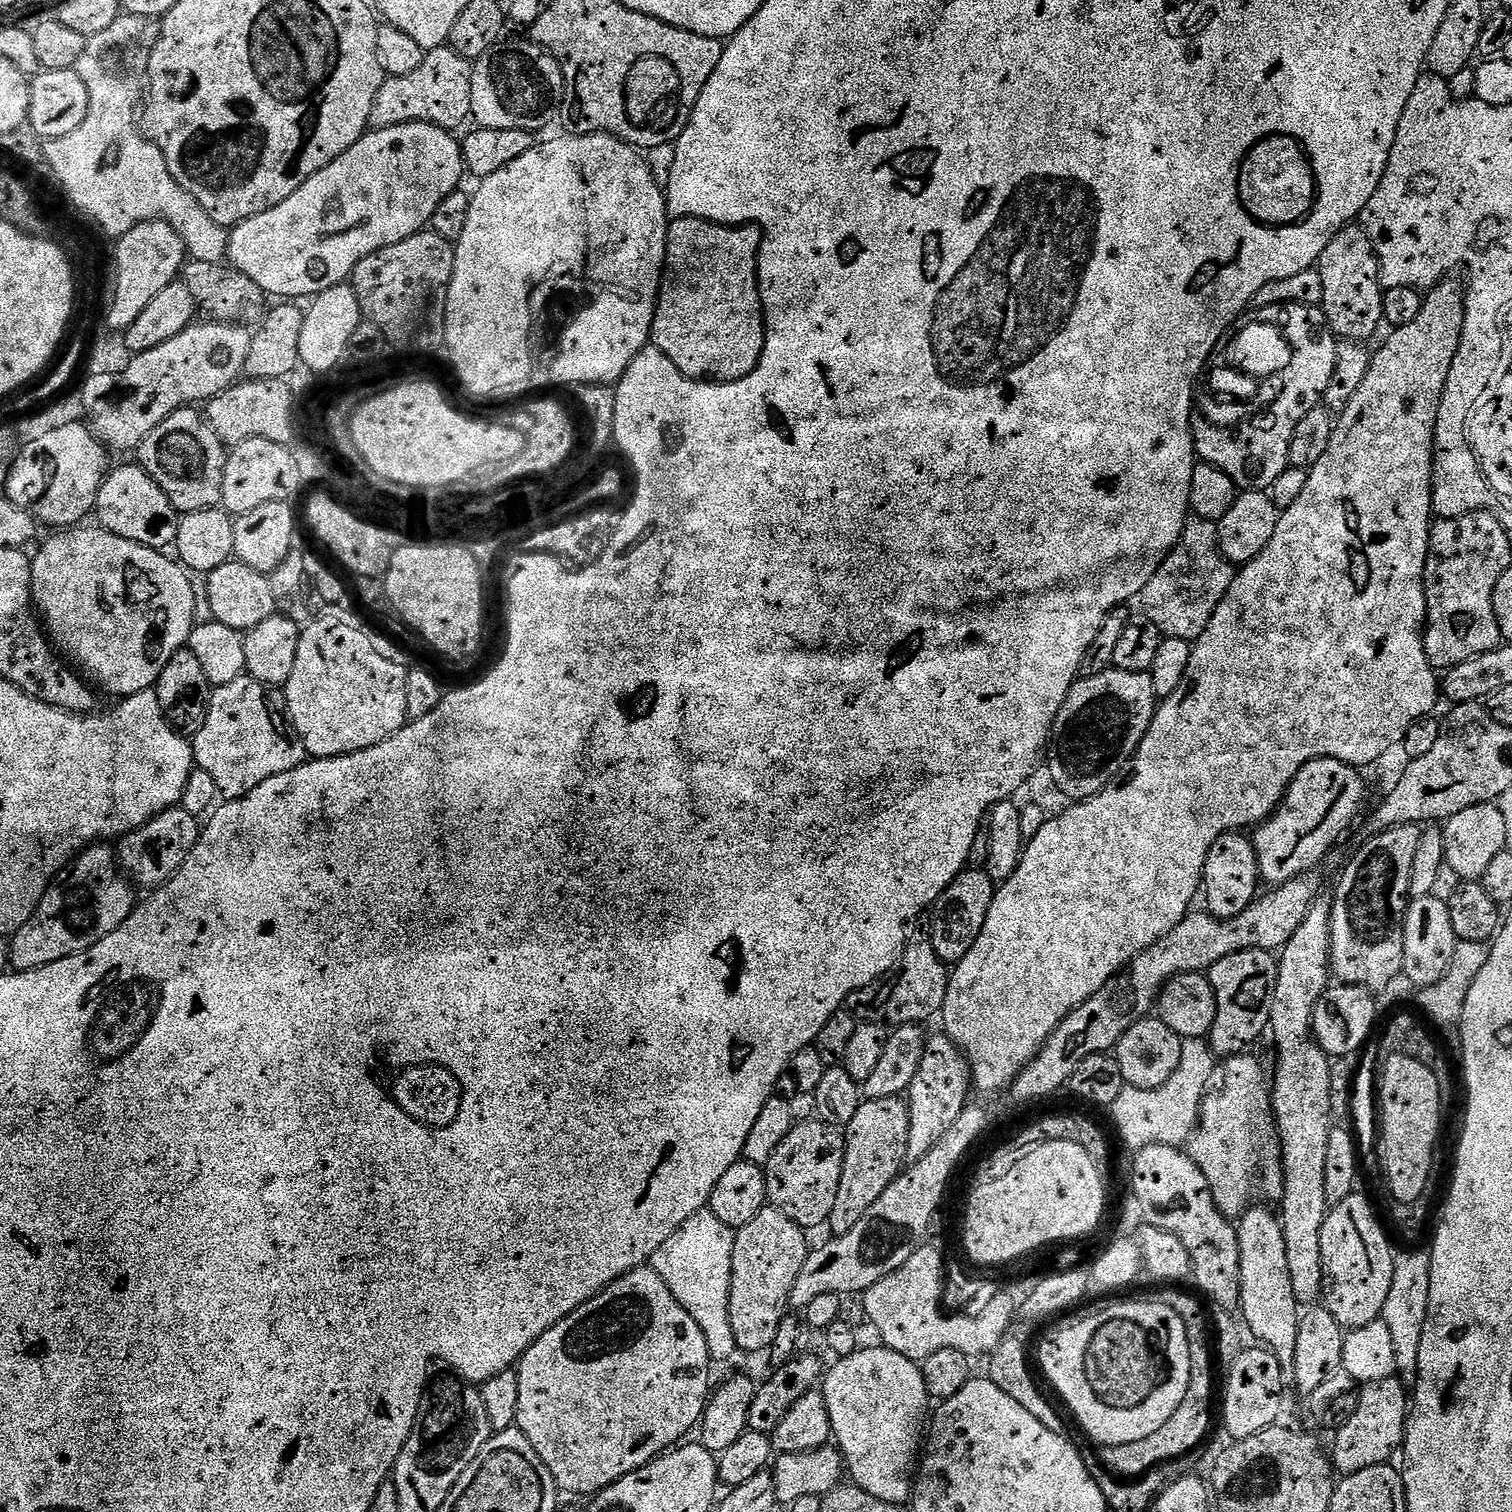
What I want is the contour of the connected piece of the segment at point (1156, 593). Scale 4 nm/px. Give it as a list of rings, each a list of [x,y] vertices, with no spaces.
[[[1189,519],[1175,548],[1164,558],[1160,569],[1150,578],[1138,597],[1143,615],[1165,637],[1195,642],[1206,630],[1214,610],[1230,590],[1234,575],[1233,565],[1220,554],[1218,528],[1211,520]]]

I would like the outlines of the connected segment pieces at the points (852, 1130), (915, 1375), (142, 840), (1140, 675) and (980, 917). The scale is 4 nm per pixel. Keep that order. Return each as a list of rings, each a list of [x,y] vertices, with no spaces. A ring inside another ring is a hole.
[[[894,1098],[865,1099],[858,1106],[858,1114],[850,1118],[844,1132],[844,1165],[838,1198],[827,1227],[833,1237],[842,1236],[862,1222],[862,1214],[882,1198],[886,1186],[895,1182],[906,1164],[908,1154],[908,1102]]]
[[[885,1346],[861,1347],[859,1350],[854,1351],[844,1359],[837,1359],[836,1365],[827,1369],[826,1375],[822,1380],[822,1391],[826,1398],[826,1406],[830,1414],[830,1422],[832,1423],[832,1434],[835,1443],[838,1445],[838,1451],[844,1457],[847,1475],[852,1475],[851,1483],[855,1487],[866,1490],[866,1494],[870,1494],[874,1498],[878,1498],[882,1502],[890,1502],[891,1504],[898,1504],[901,1506],[909,1503],[912,1486],[914,1483],[914,1469],[918,1464],[918,1457],[922,1452],[922,1429],[926,1424],[926,1416],[924,1420],[924,1407],[930,1404],[930,1397],[926,1390],[926,1382],[924,1381],[924,1374],[921,1365],[917,1361],[904,1357],[900,1353]]]
[[[181,806],[171,808],[138,830],[119,837],[118,863],[137,885],[140,883],[147,890],[155,890],[163,886],[186,862],[200,840],[201,831],[201,821],[194,814],[188,813]]]
[[[1113,666],[1105,672],[1077,679],[1070,694],[1066,694],[1066,702],[1062,702],[1062,710],[1058,710],[1058,718],[1052,727],[1052,739],[1046,749],[1046,765],[1054,776],[1054,781],[1074,802],[1098,795],[1138,750],[1146,730],[1150,730],[1150,722],[1157,707],[1158,697],[1148,672],[1131,672]]]
[[[975,866],[969,867],[956,877],[953,884],[936,899],[931,909],[932,929],[930,935],[934,942],[934,950],[938,958],[949,966],[955,966],[966,954],[970,954],[970,946],[978,938],[982,926],[986,922],[986,914],[990,914],[990,902],[996,896],[997,885],[988,874]]]

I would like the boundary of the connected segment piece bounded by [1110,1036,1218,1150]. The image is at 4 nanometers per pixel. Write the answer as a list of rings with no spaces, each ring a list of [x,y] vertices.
[[[1205,1037],[1182,1039],[1182,1062],[1178,1062],[1178,1070],[1174,1070],[1174,1074],[1170,1074],[1162,1086],[1126,1086],[1110,1105],[1112,1120],[1116,1123],[1121,1142],[1131,1150],[1145,1148],[1147,1144],[1165,1144],[1171,1148],[1187,1145],[1196,1131],[1196,1125],[1200,1123],[1200,1107],[1217,1072],[1218,1057]]]

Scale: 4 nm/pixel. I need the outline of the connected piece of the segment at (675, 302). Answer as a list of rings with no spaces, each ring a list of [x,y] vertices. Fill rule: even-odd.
[[[681,216],[668,225],[664,274],[660,277],[651,343],[679,372],[692,380],[728,383],[741,380],[756,369],[764,349],[764,307],[756,273],[762,260],[764,233],[758,224],[715,224]]]

